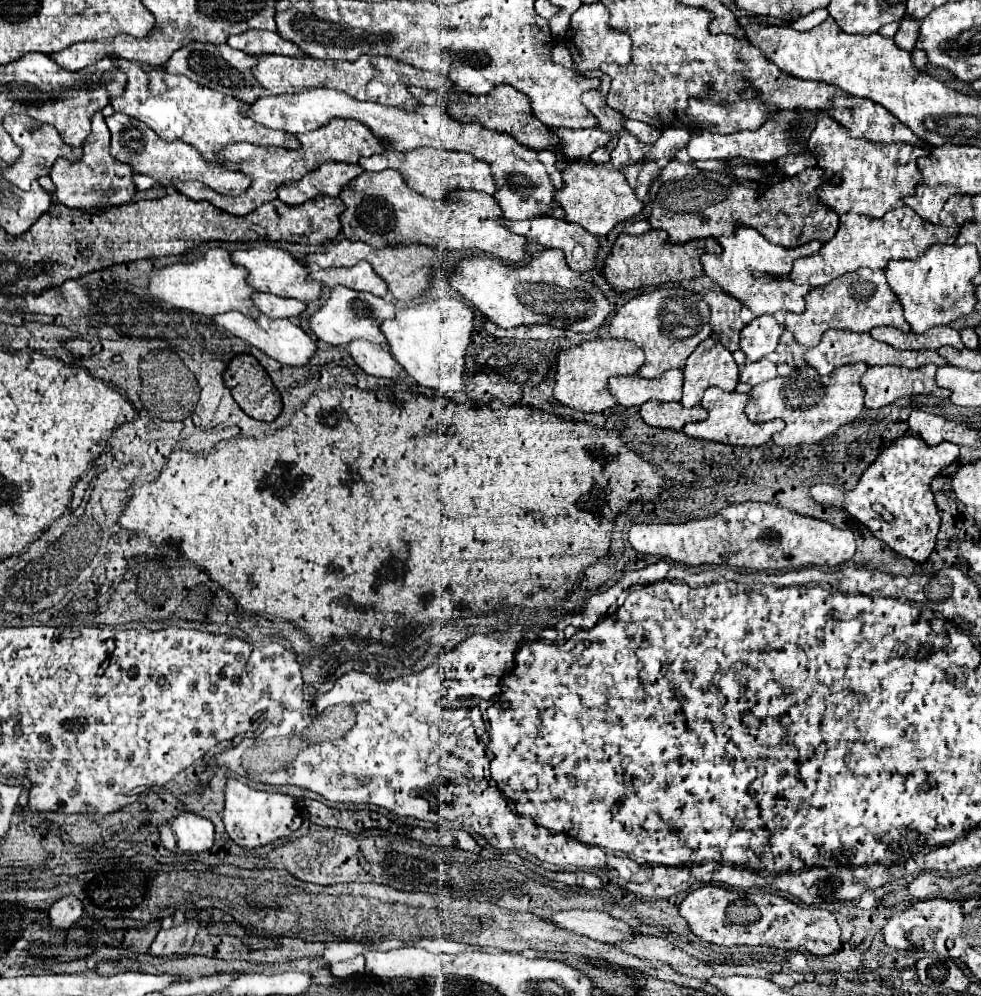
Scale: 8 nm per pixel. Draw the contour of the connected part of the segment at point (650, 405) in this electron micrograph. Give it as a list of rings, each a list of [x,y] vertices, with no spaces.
[[[647,401],[641,405],[641,417],[651,427],[669,427],[669,429],[681,431],[685,423],[703,421],[707,417],[707,413],[701,405],[697,405],[693,409],[685,409],[677,401],[669,401],[669,403]]]

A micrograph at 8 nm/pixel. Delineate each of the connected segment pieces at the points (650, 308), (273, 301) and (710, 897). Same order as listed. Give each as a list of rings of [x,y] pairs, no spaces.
[[[657,287],[627,301],[611,319],[609,333],[611,337],[635,341],[645,353],[645,363],[637,373],[639,377],[659,377],[667,369],[683,369],[693,349],[711,335],[709,305],[701,301],[699,293],[681,287]]]
[[[253,293],[253,303],[257,305],[257,309],[269,317],[287,317],[287,319],[295,319],[301,315],[301,311],[305,309],[305,303],[301,301],[293,301],[289,297],[277,297],[273,293]]]
[[[703,885],[691,891],[685,901],[679,905],[679,915],[687,919],[691,931],[701,937],[703,941],[717,943],[717,945],[769,945],[777,949],[801,949],[805,947],[813,955],[831,955],[839,949],[841,929],[833,913],[828,910],[801,907],[785,897],[767,891],[755,891],[755,919],[737,919],[741,911],[735,909],[729,913],[729,907],[741,901],[743,893],[735,889],[725,889],[721,885]]]

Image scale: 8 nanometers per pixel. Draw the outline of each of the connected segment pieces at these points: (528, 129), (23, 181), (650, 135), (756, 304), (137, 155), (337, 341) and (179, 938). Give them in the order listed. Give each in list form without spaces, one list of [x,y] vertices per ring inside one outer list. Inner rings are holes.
[[[495,85],[493,91],[489,91],[483,97],[477,95],[469,95],[469,93],[455,93],[455,97],[443,97],[437,91],[427,91],[421,87],[409,87],[409,93],[415,99],[421,99],[423,103],[431,103],[431,105],[445,105],[449,115],[457,121],[477,121],[487,129],[495,129],[495,131],[503,131],[515,137],[515,141],[519,141],[521,145],[529,145],[529,149],[541,151],[541,149],[551,149],[557,153],[559,157],[559,169],[565,167],[565,157],[557,151],[557,139],[549,133],[549,129],[545,125],[541,125],[541,121],[537,121],[537,117],[533,117],[531,109],[529,109],[529,99],[519,93],[517,89],[513,89],[511,85]]]
[[[11,115],[11,117],[5,117],[3,121],[5,125],[5,131],[13,137],[15,145],[21,147],[21,157],[17,159],[17,163],[9,165],[7,169],[1,171],[1,177],[13,185],[17,185],[19,189],[29,189],[31,181],[39,179],[41,175],[49,175],[51,173],[51,167],[53,163],[57,161],[57,157],[65,157],[69,161],[79,161],[81,159],[81,149],[73,149],[73,147],[67,147],[65,141],[61,141],[57,129],[53,129],[51,125],[43,125],[43,123],[37,123],[33,121],[31,117],[27,115]],[[35,127],[35,131],[31,131]]]
[[[628,118],[625,119],[623,126],[625,130],[635,135],[637,139],[645,143],[645,145],[653,145],[653,143],[659,139],[659,135],[661,135],[661,131],[659,131],[659,129],[655,129],[655,127],[651,127],[651,125],[647,125],[647,123]]]
[[[741,225],[735,229],[733,237],[719,237],[717,241],[723,247],[723,251],[719,255],[705,253],[701,257],[705,275],[715,279],[723,287],[723,291],[727,291],[729,295],[743,301],[743,305],[749,307],[753,311],[753,315],[757,315],[757,317],[765,315],[765,313],[773,315],[773,313],[779,313],[779,311],[801,313],[805,309],[803,297],[811,291],[809,285],[769,281],[765,277],[753,279],[751,273],[759,271],[759,273],[771,273],[771,275],[787,275],[797,257],[807,257],[807,255],[813,255],[813,253],[819,251],[819,247],[821,247],[819,241],[811,241],[811,243],[797,247],[797,249],[785,249],[785,247],[777,247],[777,245],[765,241],[765,237],[761,237],[761,233],[757,233],[755,229],[741,227]]]
[[[113,113],[105,121],[111,131],[111,155],[115,159],[131,165],[133,171],[149,175],[163,185],[167,185],[167,179],[193,179],[193,181],[201,181],[201,183],[209,185],[211,189],[215,189],[217,193],[225,193],[225,195],[241,195],[249,187],[249,177],[245,177],[243,173],[229,171],[219,165],[209,165],[209,161],[205,161],[201,157],[201,153],[197,153],[197,149],[193,149],[193,145],[189,145],[185,141],[169,141],[169,143],[161,141],[157,137],[157,133],[153,133],[145,123],[133,119],[125,113]]]
[[[337,285],[331,289],[331,297],[309,317],[309,327],[317,335],[317,339],[331,345],[347,345],[353,339],[367,339],[373,341],[375,345],[383,345],[385,337],[379,327],[385,319],[393,319],[395,311],[397,309],[391,301],[385,301],[371,293],[359,293],[343,285]]]
[[[185,919],[183,923],[173,921],[169,929],[161,929],[151,945],[153,955],[187,955],[193,939],[197,935],[199,921],[197,919]]]

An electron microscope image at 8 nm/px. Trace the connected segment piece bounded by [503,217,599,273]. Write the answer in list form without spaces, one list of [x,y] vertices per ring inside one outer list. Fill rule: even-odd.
[[[529,217],[525,221],[509,221],[509,219],[503,219],[503,225],[509,231],[513,231],[517,235],[523,235],[529,241],[535,241],[535,243],[539,243],[545,249],[551,249],[551,247],[553,249],[561,249],[565,253],[565,257],[567,257],[569,267],[573,271],[577,271],[577,273],[585,273],[585,271],[589,271],[589,269],[595,267],[595,255],[597,255],[599,243],[597,243],[595,235],[591,235],[589,231],[585,231],[583,227],[579,227],[575,223],[567,223],[567,221],[555,219],[555,217]]]

